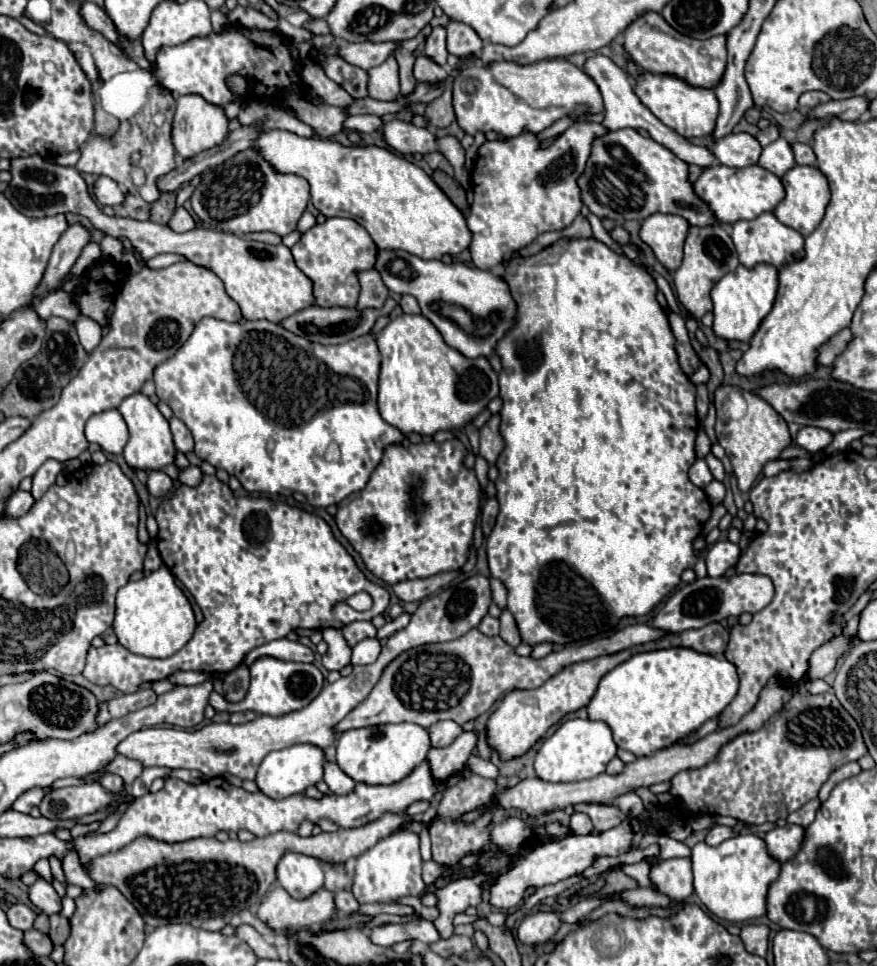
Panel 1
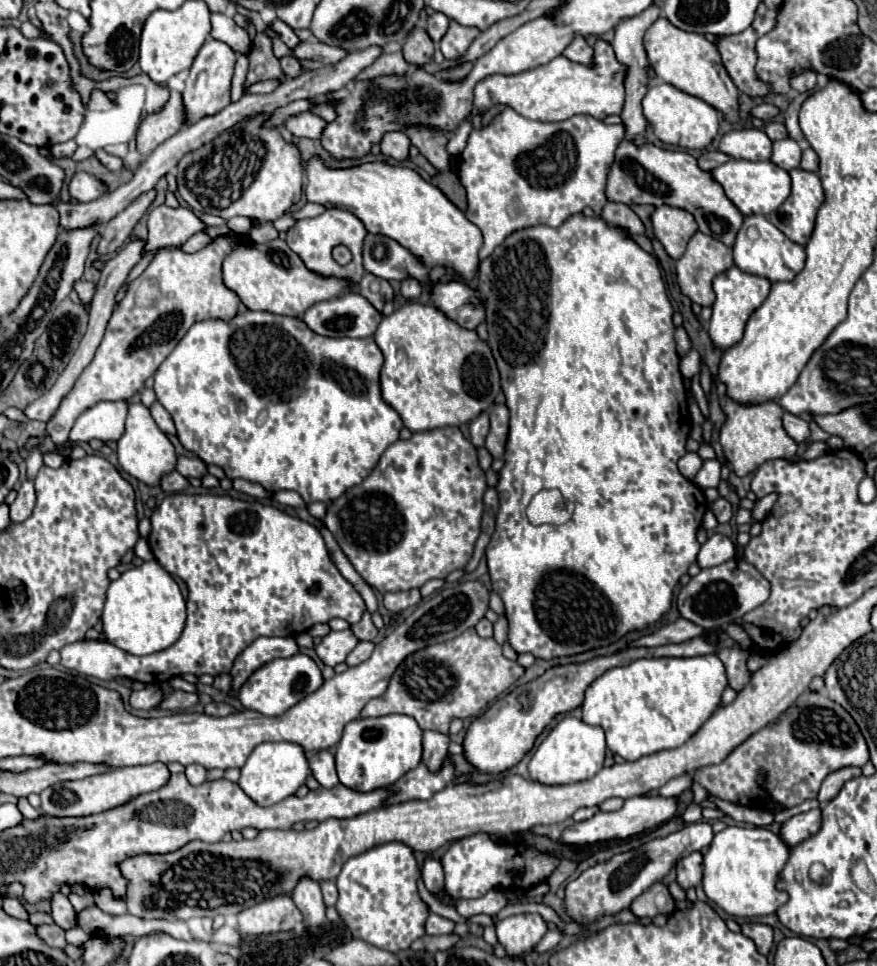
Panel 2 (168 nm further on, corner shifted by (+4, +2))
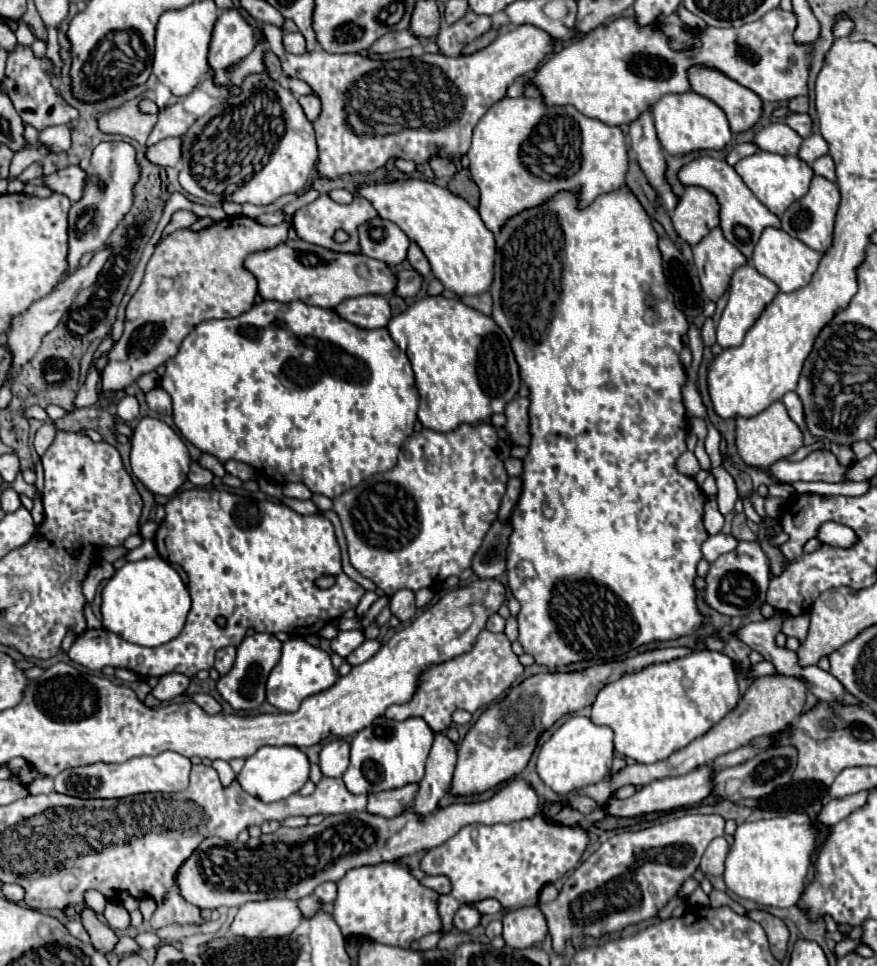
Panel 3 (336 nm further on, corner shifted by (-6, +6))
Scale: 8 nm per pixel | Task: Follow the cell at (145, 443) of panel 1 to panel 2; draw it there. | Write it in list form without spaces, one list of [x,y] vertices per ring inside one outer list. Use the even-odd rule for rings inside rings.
[[[141,402],[137,404],[129,404],[129,412],[127,412],[127,422],[125,422],[125,434],[123,438],[117,442],[117,454],[119,454],[119,464],[121,468],[131,474],[133,478],[157,486],[159,478],[171,470],[175,470],[175,448],[169,442],[167,434],[163,434],[157,426],[157,422],[153,420],[151,412],[147,406],[143,406]]]

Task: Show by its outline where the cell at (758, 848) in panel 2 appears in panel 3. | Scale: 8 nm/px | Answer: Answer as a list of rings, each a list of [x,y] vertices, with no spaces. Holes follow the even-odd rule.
[[[754,810],[751,816],[737,826],[735,842],[731,844],[731,852],[725,860],[725,884],[741,898],[749,898],[763,906],[777,906],[777,908],[791,908],[797,904],[799,896],[805,888],[807,870],[811,864],[811,856],[815,852],[815,838],[819,830],[815,822],[805,812],[780,813],[767,810]]]

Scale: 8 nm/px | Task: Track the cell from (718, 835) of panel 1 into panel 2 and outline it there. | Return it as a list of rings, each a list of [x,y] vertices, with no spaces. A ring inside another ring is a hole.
[[[695,822],[687,824],[681,830],[659,838],[651,840],[637,850],[617,854],[605,864],[597,864],[589,870],[585,870],[577,880],[567,884],[565,890],[565,908],[567,914],[577,920],[577,922],[591,922],[601,914],[615,914],[623,908],[629,908],[631,900],[637,898],[641,892],[645,892],[651,884],[659,882],[671,866],[675,866],[685,854],[691,854],[695,850],[703,850],[711,844],[713,840],[713,828],[709,822]]]

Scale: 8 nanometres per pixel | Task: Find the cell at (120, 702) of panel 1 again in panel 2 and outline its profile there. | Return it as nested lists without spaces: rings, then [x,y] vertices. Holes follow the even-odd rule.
[[[157,684],[149,686],[149,688],[143,688],[143,690],[135,690],[129,696],[129,704],[133,708],[143,708],[143,710],[155,708],[161,700],[163,700],[163,692],[161,692],[161,688]]]

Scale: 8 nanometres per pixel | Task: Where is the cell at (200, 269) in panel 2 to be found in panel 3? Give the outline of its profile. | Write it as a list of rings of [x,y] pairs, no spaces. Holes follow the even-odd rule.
[[[229,216],[221,222],[215,222],[199,232],[181,228],[169,234],[161,244],[155,246],[155,252],[145,268],[145,278],[139,290],[133,294],[127,304],[125,314],[125,332],[121,340],[109,352],[109,364],[103,370],[103,390],[123,390],[135,382],[141,374],[155,370],[173,358],[181,346],[181,340],[203,320],[209,318],[235,318],[247,312],[257,296],[257,280],[251,272],[245,270],[243,262],[251,252],[269,250],[287,240],[291,222],[281,222],[277,226],[263,226],[247,216]]]

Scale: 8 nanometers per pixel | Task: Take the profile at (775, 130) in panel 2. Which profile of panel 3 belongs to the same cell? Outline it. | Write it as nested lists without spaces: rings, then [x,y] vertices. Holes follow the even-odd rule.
[[[789,114],[787,116],[787,126],[791,126],[795,132],[799,132],[805,138],[805,136],[811,134],[813,118],[809,114]]]

